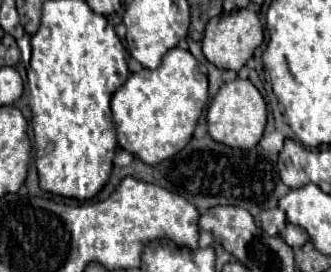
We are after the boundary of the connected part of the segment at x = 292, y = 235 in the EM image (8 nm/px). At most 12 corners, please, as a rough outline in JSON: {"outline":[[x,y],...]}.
{"outline":[[286,224],[280,234],[292,248],[308,242],[308,232],[300,226]]}

